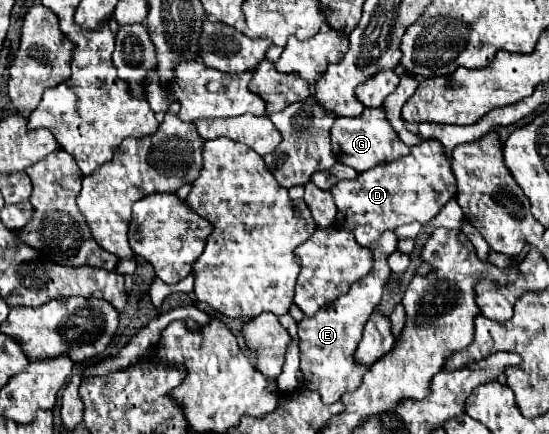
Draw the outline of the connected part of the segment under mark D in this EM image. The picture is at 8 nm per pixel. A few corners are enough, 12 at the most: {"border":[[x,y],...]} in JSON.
{"border":[[438,140],[340,180],[336,220],[370,246],[430,222],[456,180]]}

